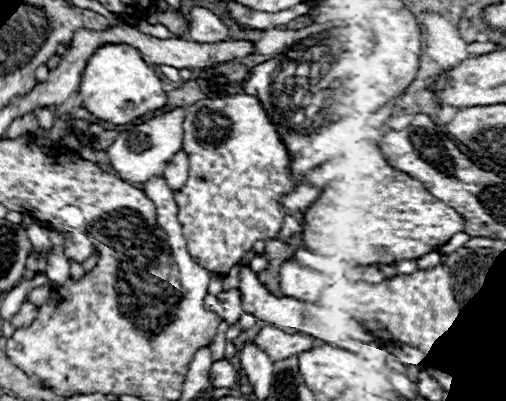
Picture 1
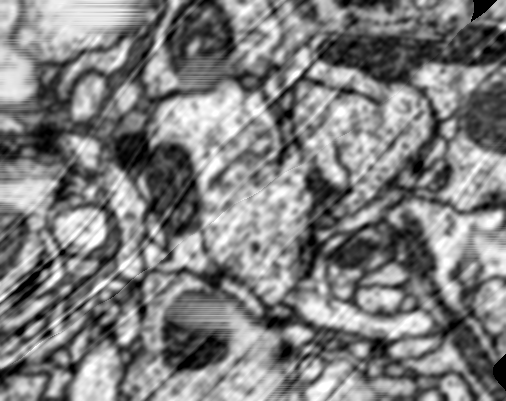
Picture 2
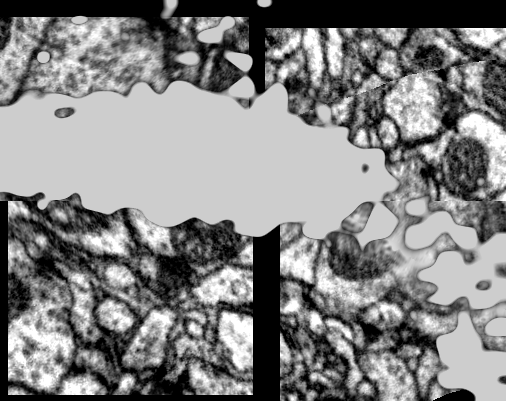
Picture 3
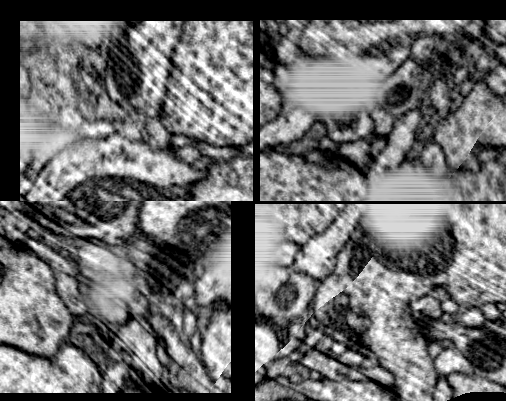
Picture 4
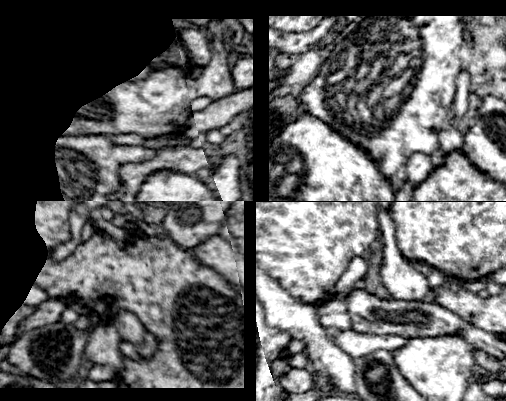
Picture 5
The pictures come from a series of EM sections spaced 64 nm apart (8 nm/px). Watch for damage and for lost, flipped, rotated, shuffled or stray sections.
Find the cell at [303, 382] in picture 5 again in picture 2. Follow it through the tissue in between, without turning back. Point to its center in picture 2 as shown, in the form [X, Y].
[309, 369]

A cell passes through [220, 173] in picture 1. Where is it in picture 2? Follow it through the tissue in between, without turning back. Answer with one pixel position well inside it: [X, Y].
[208, 170]

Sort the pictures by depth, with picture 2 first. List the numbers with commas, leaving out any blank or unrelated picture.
2, 3, 4, 5, 1

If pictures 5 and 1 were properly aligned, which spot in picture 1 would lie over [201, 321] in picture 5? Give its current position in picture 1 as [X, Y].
[114, 234]

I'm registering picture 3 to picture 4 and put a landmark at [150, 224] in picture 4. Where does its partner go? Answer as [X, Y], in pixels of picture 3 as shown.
[152, 237]

